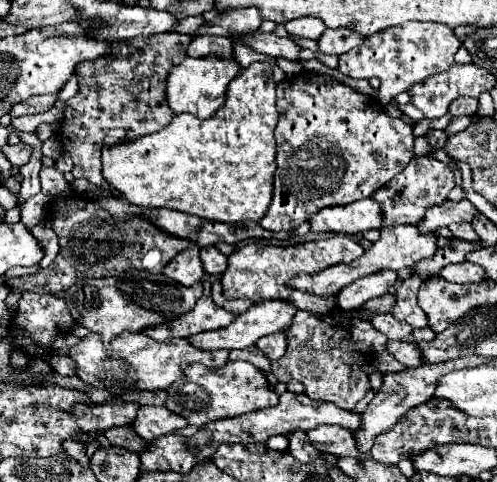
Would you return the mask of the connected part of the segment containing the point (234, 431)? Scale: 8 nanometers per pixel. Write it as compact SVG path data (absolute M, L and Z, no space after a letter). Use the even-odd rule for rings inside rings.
M284 392L284 394L280 394L278 406L272 406L270 410L258 410L258 414L242 414L242 418L222 418L222 422L210 422L210 426L202 426L202 430L198 430L190 438L190 448L194 448L194 446L200 448L198 450L198 460L204 462L204 460L212 458L214 450L222 442L230 442L230 444L234 444L234 442L248 444L250 440L252 442L266 442L274 434L290 434L294 430L308 432L308 430L318 428L322 424L338 424L346 430L358 432L360 430L360 414L338 408L336 404L330 404L330 402L320 402L320 400L306 398L306 394Z

